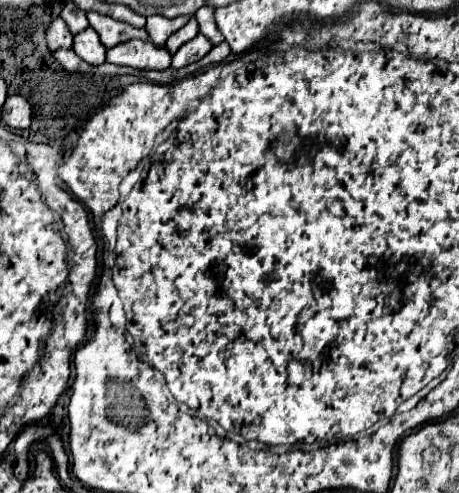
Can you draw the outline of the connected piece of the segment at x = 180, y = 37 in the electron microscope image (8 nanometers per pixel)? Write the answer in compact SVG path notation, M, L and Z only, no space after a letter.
M192 17L182 29L178 29L178 31L166 41L166 49L168 49L170 53L176 53L186 41L194 39L196 35L198 35L198 21Z

